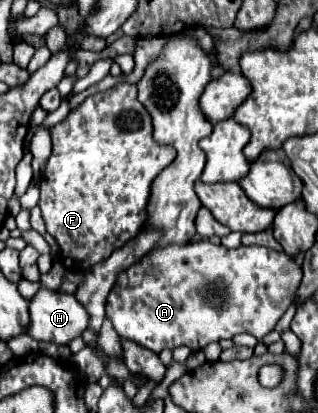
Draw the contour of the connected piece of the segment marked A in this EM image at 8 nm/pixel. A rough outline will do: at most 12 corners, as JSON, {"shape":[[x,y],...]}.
{"shape":[[208,240],[118,276],[106,318],[154,354],[262,340],[302,268]]}

